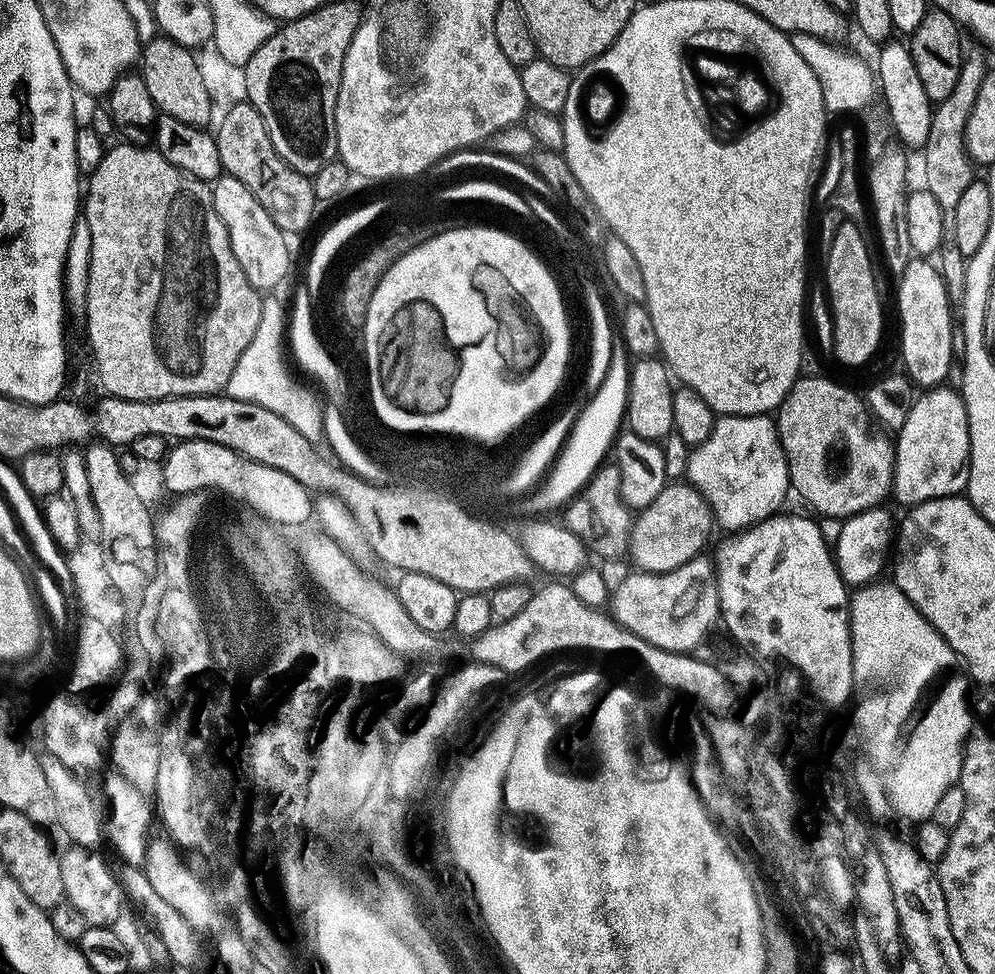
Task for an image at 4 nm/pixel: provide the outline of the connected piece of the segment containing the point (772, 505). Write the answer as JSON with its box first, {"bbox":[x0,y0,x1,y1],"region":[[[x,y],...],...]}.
{"bbox":[686,415,790,530],"region":[[[771,415],[763,416],[720,416],[715,426],[710,430],[710,438],[706,438],[706,442],[695,445],[688,454],[688,470],[686,473],[687,483],[697,488],[704,496],[704,501],[712,508],[712,514],[717,525],[720,524],[724,528],[732,528],[728,530],[743,530],[751,528],[753,524],[759,524],[761,520],[767,520],[769,516],[777,515],[781,511],[780,508],[784,504],[784,499],[790,496],[790,485],[788,482],[788,463],[784,457],[784,451],[780,445],[780,435],[776,430],[775,419]]]}

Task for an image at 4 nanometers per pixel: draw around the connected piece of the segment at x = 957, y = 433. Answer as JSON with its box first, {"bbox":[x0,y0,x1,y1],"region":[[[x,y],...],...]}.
{"bbox":[891,386,970,506],"region":[[[937,386],[921,391],[910,406],[910,414],[902,426],[902,430],[895,433],[894,447],[896,461],[892,475],[891,495],[903,506],[921,504],[934,498],[943,496],[959,496],[968,486],[968,455],[970,454],[970,426],[964,405],[964,397],[949,386]]]}

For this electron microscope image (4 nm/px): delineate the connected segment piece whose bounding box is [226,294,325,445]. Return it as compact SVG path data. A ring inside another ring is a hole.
M268 294L263 297L262 318L258 322L258 330L246 346L246 350L238 358L236 368L228 379L227 395L239 400L254 400L257 404L264 404L274 414L286 418L302 438L311 444L319 445L324 437L323 412L321 402L316 401L316 396L300 380L292 377L288 364L284 361L284 348L286 352L286 308L279 304L275 295Z

